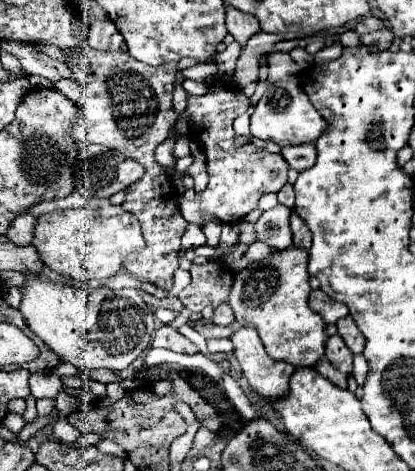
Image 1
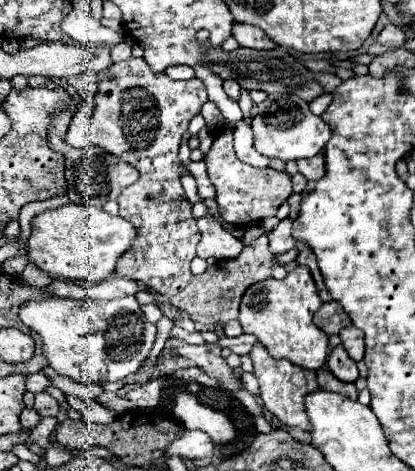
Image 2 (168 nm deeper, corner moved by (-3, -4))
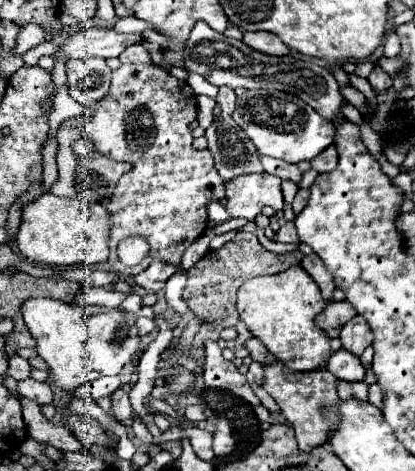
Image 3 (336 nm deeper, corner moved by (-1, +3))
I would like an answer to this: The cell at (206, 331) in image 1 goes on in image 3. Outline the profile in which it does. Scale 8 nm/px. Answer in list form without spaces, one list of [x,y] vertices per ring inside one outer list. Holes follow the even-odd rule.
[[[251,337],[251,339],[245,343],[245,349],[249,351],[251,359],[253,359],[253,361],[259,361],[261,365],[275,361],[275,357],[271,357],[271,353],[265,349],[265,345],[263,345],[263,341],[259,341],[259,337]]]

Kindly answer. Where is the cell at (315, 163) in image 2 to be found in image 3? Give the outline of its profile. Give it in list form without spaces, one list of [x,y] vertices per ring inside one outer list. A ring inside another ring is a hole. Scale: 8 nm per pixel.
[[[329,145],[327,149],[323,149],[323,151],[311,161],[311,169],[315,169],[317,173],[333,171],[335,165],[337,165],[337,149],[335,149],[335,145]]]

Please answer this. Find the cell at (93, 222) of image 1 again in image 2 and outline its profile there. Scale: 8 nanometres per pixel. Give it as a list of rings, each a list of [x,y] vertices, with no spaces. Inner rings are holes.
[[[65,204],[55,210],[45,210],[31,220],[31,236],[27,240],[27,254],[31,264],[41,268],[53,278],[65,280],[85,280],[85,282],[103,282],[115,272],[117,258],[133,244],[135,228],[123,220],[121,216],[111,216],[103,208],[95,206],[79,206],[79,204]]]

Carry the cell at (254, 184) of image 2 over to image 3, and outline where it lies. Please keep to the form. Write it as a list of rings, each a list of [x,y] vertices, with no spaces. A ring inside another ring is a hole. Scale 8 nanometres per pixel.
[[[247,173],[225,183],[227,191],[227,213],[229,217],[243,217],[253,221],[261,207],[271,205],[275,211],[283,209],[281,179],[269,173]]]

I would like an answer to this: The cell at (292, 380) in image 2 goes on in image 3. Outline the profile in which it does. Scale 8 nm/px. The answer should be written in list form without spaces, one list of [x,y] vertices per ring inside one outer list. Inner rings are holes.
[[[281,361],[263,365],[263,389],[277,401],[281,407],[283,417],[291,423],[297,435],[299,449],[313,449],[325,443],[329,433],[329,425],[333,425],[333,417],[337,417],[337,391],[335,391],[335,377],[327,369],[317,371],[291,371]]]

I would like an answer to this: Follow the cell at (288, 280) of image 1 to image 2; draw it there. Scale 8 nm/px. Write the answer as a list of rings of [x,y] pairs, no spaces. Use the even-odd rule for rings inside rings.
[[[297,266],[283,280],[263,280],[247,288],[241,300],[239,322],[243,332],[253,334],[273,358],[285,358],[305,370],[319,370],[329,356],[329,336],[313,324],[313,314],[321,308],[317,286],[305,266]]]

